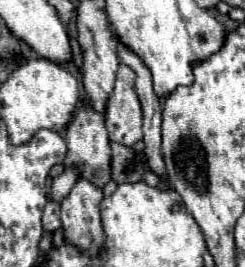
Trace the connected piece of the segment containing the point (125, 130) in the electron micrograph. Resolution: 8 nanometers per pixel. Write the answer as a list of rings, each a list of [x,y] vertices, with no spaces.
[[[118,67],[116,85],[106,109],[106,129],[110,139],[128,147],[142,139],[142,109],[134,91],[134,79],[136,75],[130,67]]]

